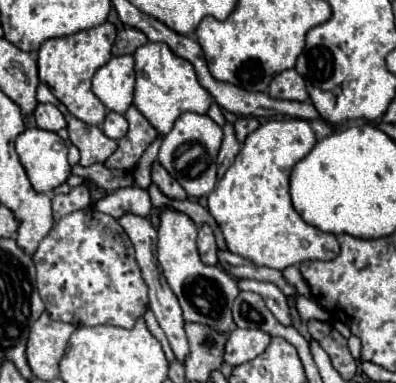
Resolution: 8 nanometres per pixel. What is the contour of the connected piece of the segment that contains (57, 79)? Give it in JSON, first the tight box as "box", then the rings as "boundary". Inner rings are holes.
{"box":[36,22,116,126],"boundary":[[[104,22],[96,28],[82,30],[70,36],[50,38],[38,50],[36,62],[38,62],[40,82],[48,84],[52,94],[68,108],[68,112],[86,124],[100,126],[106,118],[106,106],[94,96],[94,92],[90,90],[90,82],[94,72],[112,58],[110,50],[112,50],[114,38],[116,38],[114,24]]]}

